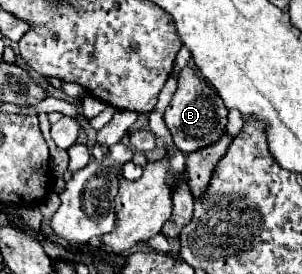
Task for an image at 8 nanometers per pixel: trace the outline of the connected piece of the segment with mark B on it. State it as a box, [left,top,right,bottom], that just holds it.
[164,67,228,153]

